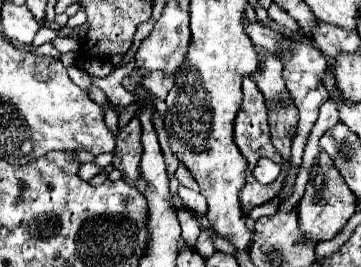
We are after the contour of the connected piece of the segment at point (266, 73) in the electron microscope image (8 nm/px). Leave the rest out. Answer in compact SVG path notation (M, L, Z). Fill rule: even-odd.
M266 54L260 70L252 76L252 80L258 84L258 88L266 100L290 98L290 94L284 86L284 80L282 80L282 60L274 54Z

